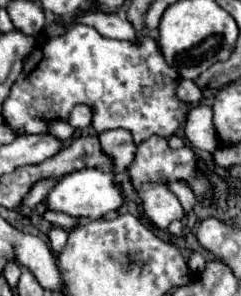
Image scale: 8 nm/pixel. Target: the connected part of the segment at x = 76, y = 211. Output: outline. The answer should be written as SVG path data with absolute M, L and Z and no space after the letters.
M81 169L73 171L71 175L65 175L47 195L47 207L53 211L63 211L71 217L83 217L83 219L99 219L107 213L117 211L123 205L123 191L113 181L113 171L103 169Z

